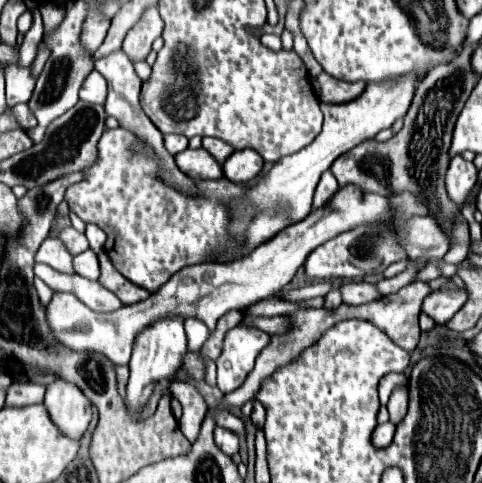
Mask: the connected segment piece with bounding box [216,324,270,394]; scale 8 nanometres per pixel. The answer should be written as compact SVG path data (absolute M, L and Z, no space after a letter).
M238 324L224 340L224 352L218 366L218 388L228 394L242 386L246 376L252 372L256 356L270 344L270 336L258 328L244 328Z

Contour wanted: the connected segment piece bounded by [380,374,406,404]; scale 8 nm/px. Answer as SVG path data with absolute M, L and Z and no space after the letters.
M386 374L386 376L380 380L380 402L386 404L388 398L390 398L390 394L392 394L392 390L394 390L396 386L400 386L402 382L406 382L406 376L404 376L404 374Z

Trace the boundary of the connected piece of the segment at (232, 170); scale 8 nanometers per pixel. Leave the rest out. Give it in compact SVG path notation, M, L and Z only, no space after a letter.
M236 150L224 164L224 176L236 182L254 180L264 166L264 158L256 150Z

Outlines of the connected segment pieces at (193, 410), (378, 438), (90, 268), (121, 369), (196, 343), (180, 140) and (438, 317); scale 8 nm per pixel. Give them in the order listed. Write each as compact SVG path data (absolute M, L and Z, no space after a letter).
M172 382L172 394L180 400L180 404L184 408L184 414L180 418L180 430L192 442L192 440L196 440L200 424L206 416L206 410L208 410L206 400L192 384Z
M392 422L378 424L378 428L372 434L372 444L376 444L378 448L388 446L392 442L392 438L394 438L394 432L396 432L396 424L392 424Z
M86 250L78 256L74 256L74 272L84 276L84 278L90 278L90 280L98 280L100 276L100 268L98 268L98 258L92 250Z
M114 366L116 370L116 382L118 382L118 392L124 398L126 392L126 382L128 382L128 366Z
M188 318L184 326L188 336L188 352L198 352L204 342L210 338L210 330L204 324L200 324L200 320L192 320L192 318Z
M168 134L168 136L164 136L164 146L166 146L166 150L172 156L176 156L178 152L182 152L182 150L188 148L188 138L180 136L180 134Z
M436 290L426 296L422 312L426 312L436 324L446 324L466 302L466 290Z

